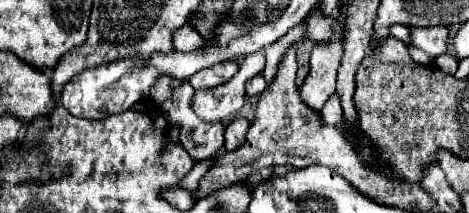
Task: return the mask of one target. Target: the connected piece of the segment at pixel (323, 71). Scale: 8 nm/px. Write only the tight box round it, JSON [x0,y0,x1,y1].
[299,16,343,114]

